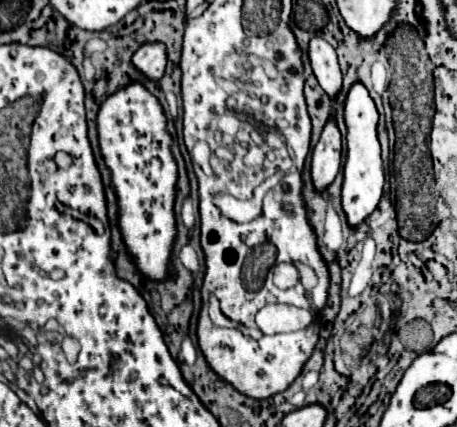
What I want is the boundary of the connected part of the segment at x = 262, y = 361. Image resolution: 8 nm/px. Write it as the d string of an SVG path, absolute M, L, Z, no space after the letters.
M198 322L198 344L210 368L218 376L230 382L238 392L256 400L264 400L278 392L284 392L298 378L302 366L314 352L314 346L318 342L318 330L318 324L312 324L300 332L262 336L260 340L250 340L240 330L224 330L214 324Z

